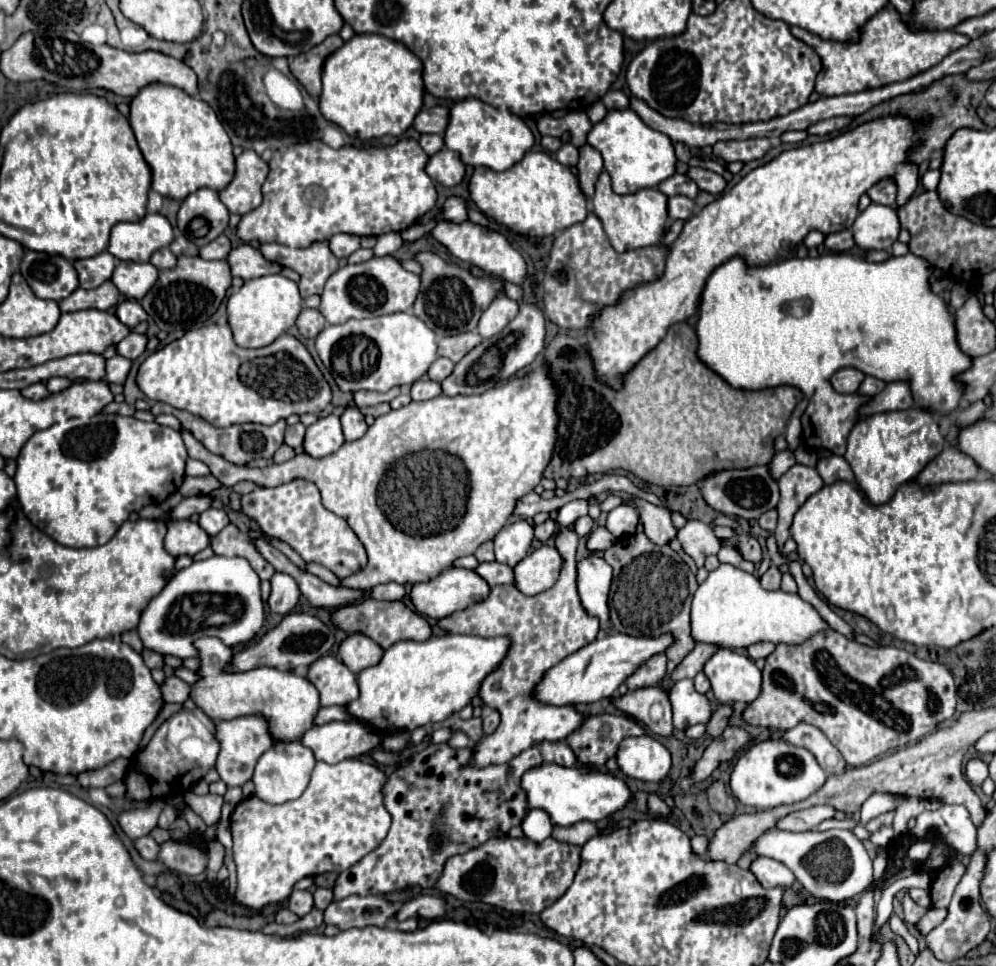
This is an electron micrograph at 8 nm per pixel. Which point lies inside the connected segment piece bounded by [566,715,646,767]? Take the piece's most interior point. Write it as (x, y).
(597, 740)

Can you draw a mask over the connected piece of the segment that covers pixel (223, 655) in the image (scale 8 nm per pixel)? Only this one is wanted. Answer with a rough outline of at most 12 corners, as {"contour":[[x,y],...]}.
{"contour":[[196,641],[192,701],[212,719],[264,715],[296,741],[320,707],[296,673],[222,673],[232,649]]}

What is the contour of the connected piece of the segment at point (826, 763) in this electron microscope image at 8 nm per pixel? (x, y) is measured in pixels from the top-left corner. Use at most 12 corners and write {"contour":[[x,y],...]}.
{"contour":[[798,723],[784,733],[812,751],[828,775],[846,769],[844,757],[818,727]]}

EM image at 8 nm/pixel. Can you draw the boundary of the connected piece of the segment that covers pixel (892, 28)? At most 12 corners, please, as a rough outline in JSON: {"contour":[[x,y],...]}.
{"contour":[[882,9],[860,39],[792,35],[822,59],[820,97],[900,83],[970,39]]}

